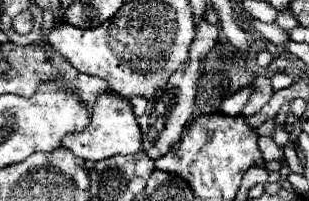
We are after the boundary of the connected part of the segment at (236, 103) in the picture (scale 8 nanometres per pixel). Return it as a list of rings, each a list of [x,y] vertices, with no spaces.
[[[249,87],[249,89],[241,89],[241,91],[237,91],[237,93],[229,95],[229,97],[225,97],[225,99],[221,101],[221,105],[217,107],[217,113],[221,113],[221,115],[229,115],[229,117],[233,117],[233,115],[241,115],[241,111],[243,111],[245,103],[249,101],[251,93],[253,93],[253,89]]]

